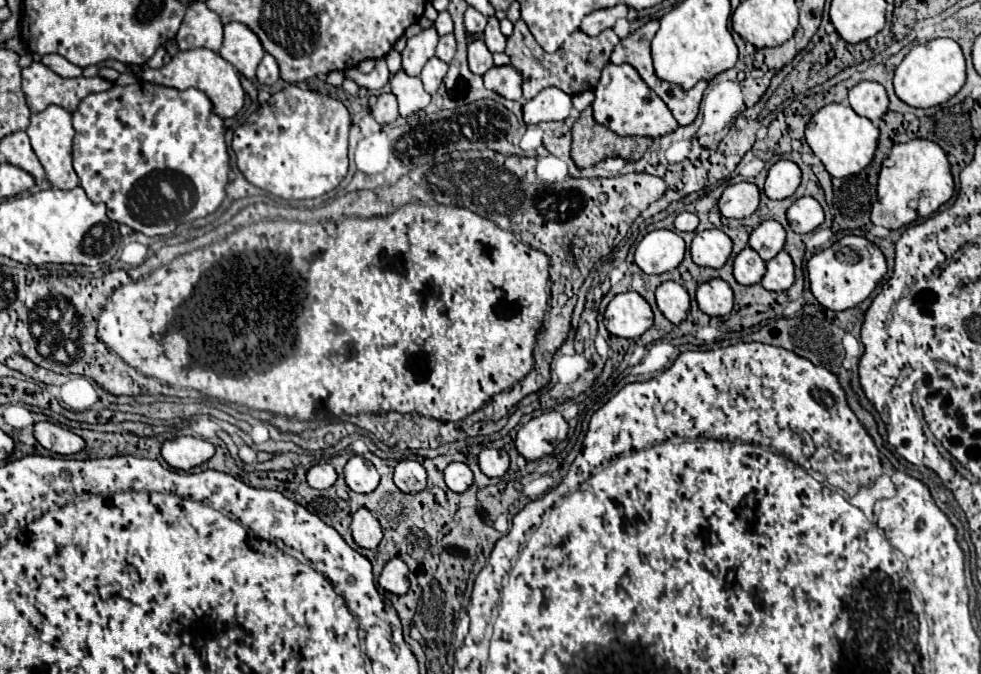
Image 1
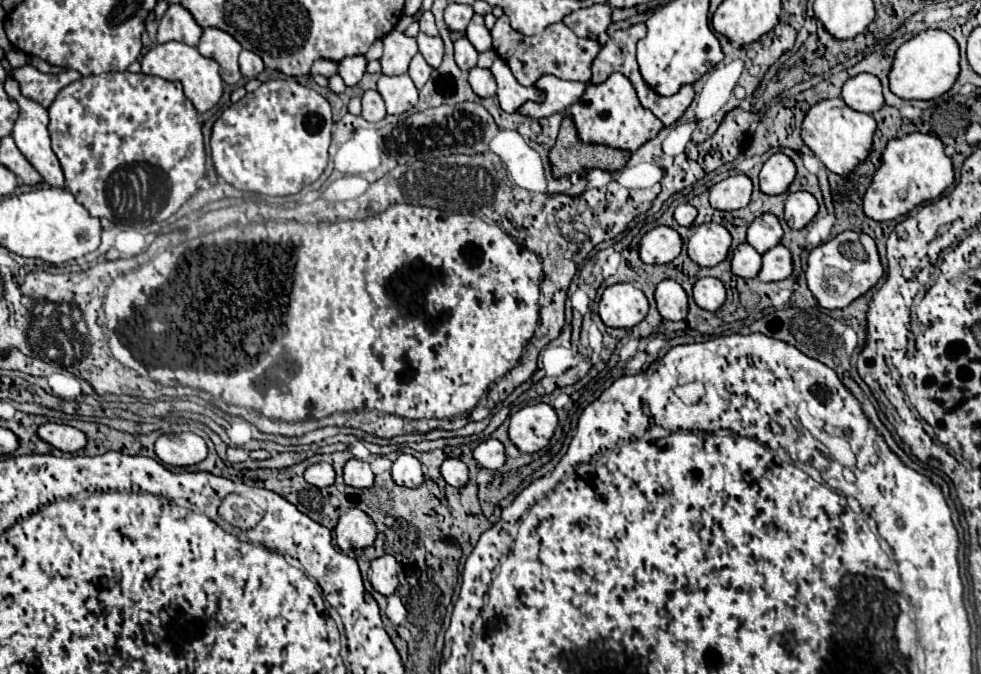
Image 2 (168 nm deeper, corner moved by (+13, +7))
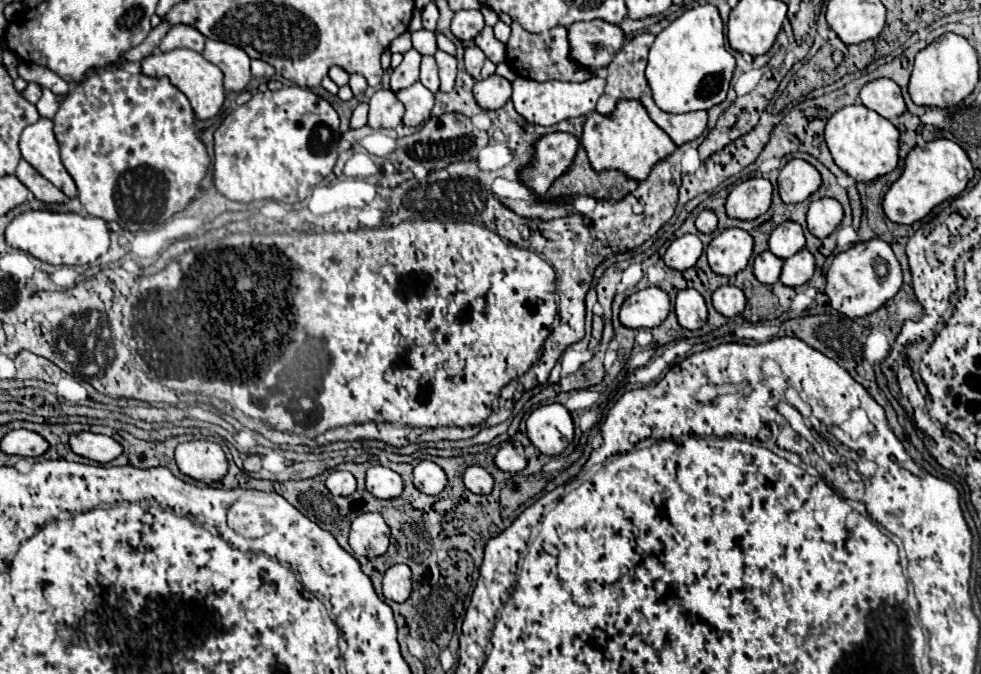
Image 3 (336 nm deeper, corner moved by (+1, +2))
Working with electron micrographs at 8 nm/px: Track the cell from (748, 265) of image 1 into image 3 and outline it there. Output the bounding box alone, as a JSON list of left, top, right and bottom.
[753,250,783,284]

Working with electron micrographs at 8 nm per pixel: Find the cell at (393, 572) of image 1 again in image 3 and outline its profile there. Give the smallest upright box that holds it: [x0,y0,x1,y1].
[383,564,411,602]

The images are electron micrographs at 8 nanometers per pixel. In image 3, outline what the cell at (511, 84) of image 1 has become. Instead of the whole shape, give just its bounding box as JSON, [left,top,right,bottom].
[473,74,511,110]

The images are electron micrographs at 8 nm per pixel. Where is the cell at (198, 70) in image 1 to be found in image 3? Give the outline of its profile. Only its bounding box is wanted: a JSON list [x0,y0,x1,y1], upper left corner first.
[141,48,225,120]

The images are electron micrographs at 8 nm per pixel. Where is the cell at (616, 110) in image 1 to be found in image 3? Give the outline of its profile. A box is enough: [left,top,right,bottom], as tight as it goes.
[581,100,677,180]

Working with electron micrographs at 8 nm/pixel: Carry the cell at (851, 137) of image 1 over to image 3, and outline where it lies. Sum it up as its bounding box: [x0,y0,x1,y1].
[825,104,899,182]

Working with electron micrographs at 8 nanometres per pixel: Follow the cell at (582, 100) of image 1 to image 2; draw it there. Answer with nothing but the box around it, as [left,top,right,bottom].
[517,75,587,119]

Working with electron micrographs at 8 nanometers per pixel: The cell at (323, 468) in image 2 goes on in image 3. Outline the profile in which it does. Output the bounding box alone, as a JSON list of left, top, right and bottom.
[325,472,355,496]

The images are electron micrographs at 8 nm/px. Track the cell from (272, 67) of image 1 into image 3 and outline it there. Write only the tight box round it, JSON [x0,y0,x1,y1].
[251,60,275,80]

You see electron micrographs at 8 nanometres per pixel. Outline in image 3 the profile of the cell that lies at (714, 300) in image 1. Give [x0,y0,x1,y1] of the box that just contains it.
[711,286,745,318]

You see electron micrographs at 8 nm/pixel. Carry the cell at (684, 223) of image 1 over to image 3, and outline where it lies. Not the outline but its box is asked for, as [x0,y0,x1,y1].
[695,210,717,234]

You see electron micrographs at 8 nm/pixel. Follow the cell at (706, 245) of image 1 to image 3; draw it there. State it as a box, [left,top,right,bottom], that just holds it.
[707,228,753,276]

